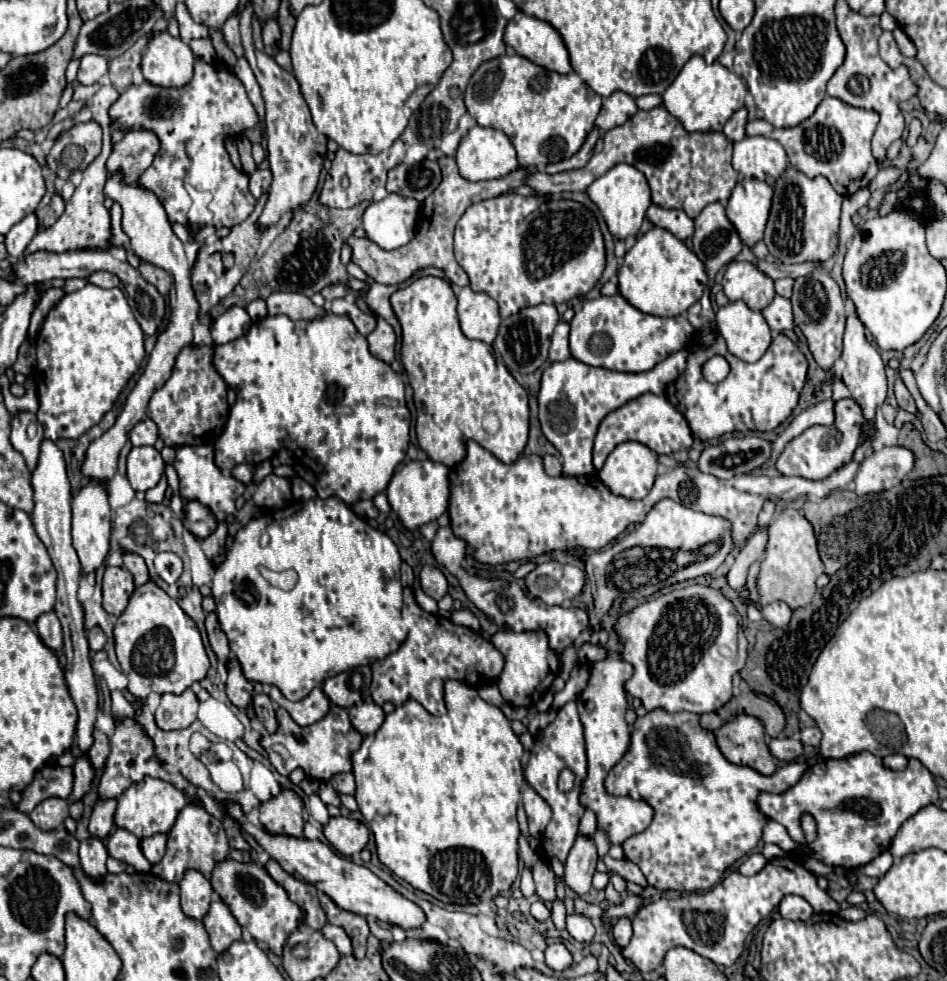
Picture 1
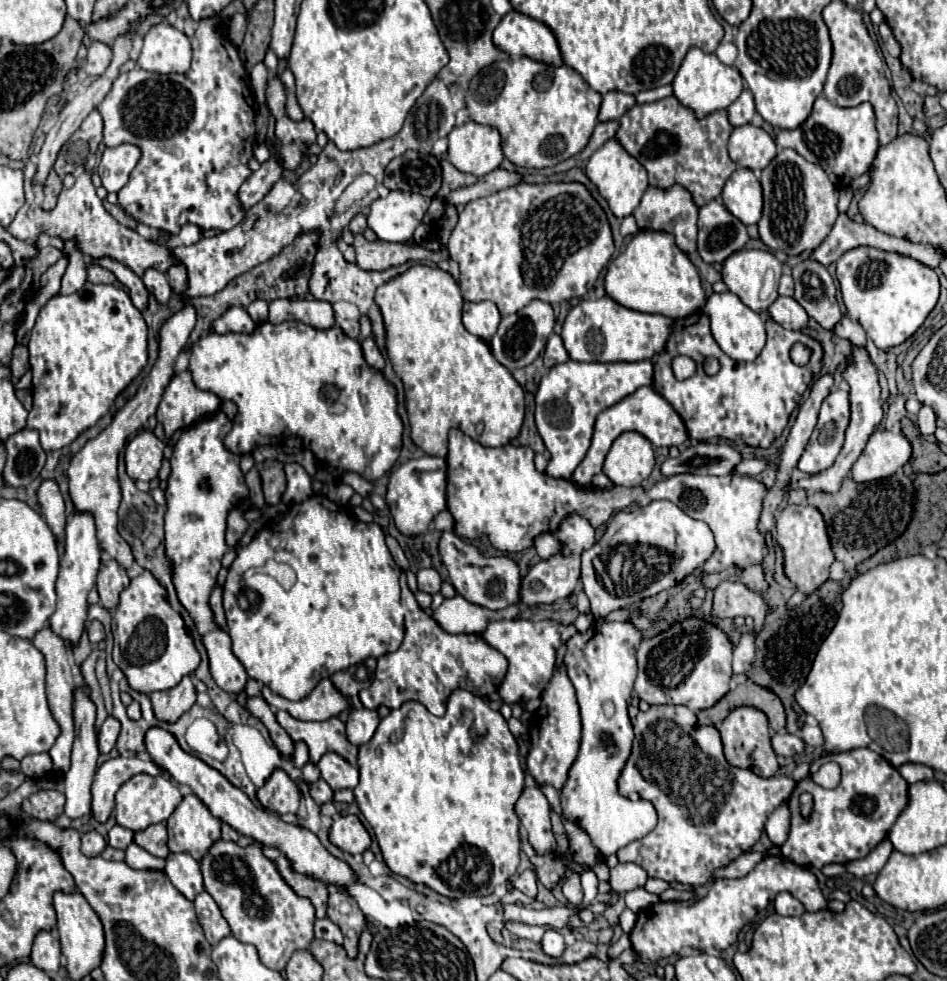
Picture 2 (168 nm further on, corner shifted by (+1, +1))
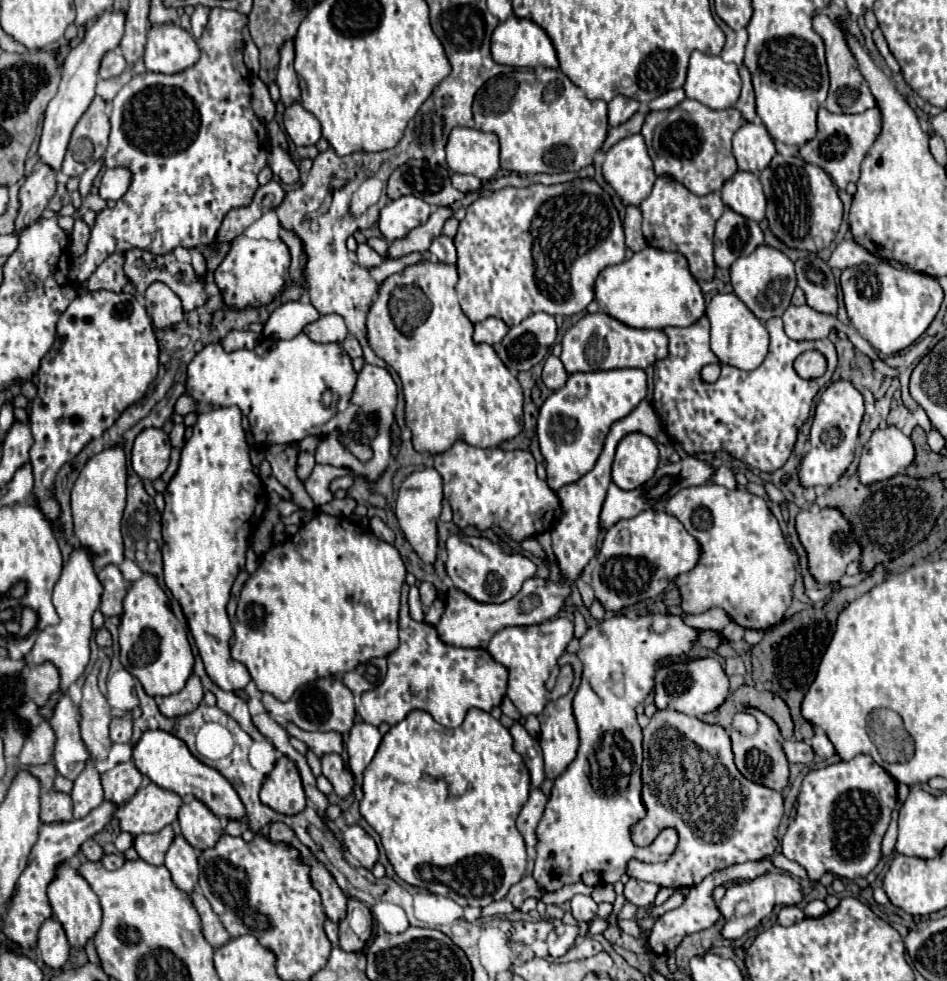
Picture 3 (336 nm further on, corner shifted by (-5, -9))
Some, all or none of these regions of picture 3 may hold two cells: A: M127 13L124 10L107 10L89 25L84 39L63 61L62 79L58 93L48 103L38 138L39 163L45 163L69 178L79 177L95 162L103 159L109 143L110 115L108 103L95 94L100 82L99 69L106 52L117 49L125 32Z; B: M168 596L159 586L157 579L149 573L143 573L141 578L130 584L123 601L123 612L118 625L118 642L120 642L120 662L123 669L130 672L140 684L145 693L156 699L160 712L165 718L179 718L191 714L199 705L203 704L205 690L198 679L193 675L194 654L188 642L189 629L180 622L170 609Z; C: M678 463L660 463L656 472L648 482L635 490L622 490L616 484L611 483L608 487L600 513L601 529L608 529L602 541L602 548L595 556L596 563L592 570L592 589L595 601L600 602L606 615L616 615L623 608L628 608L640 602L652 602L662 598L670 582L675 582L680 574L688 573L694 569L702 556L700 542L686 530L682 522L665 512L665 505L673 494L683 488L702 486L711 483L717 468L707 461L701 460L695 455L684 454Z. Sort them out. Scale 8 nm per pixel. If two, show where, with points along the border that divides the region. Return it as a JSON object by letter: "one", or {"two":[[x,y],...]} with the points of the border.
{"A":{"two":[[97,95],[79,118],[71,132],[61,161],[61,169]]},"B":{"two":[[192,675],[179,691],[159,696],[156,699]]},"C":{"two":[[664,511],[644,509],[632,517],[616,521],[608,529]]}}

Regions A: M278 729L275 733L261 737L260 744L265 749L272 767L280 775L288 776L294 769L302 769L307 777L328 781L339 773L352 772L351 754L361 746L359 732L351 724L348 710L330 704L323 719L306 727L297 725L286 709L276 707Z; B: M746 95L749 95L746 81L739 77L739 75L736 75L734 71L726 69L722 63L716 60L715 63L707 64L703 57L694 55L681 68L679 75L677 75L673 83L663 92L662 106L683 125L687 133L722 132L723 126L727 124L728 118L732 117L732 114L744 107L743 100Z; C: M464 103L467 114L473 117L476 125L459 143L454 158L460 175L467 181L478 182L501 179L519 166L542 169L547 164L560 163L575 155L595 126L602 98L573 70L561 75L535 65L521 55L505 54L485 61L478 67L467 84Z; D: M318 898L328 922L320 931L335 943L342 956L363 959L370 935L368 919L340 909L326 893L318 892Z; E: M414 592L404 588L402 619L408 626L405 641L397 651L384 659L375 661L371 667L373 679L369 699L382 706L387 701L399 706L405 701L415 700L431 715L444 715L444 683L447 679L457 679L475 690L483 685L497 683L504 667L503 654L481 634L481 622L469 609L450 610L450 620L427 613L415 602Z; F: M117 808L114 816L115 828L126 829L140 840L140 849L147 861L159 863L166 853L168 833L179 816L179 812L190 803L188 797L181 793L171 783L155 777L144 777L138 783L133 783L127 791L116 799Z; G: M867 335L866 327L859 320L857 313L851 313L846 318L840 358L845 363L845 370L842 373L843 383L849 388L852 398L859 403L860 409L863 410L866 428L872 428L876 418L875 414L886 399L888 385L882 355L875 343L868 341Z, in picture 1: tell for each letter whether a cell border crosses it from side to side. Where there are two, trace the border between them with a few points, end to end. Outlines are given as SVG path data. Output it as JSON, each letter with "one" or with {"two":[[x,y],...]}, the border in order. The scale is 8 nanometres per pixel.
{"A":"one","B":"one","C":{"two":[[476,124],[502,130],[513,145],[520,165]]},"D":{"two":[[328,923],[340,926],[346,932],[351,941],[352,955]]},"E":{"two":[[450,619],[456,624],[468,626],[480,632]]},"F":{"two":[[167,834],[156,833],[140,840]]},"G":"one"}

